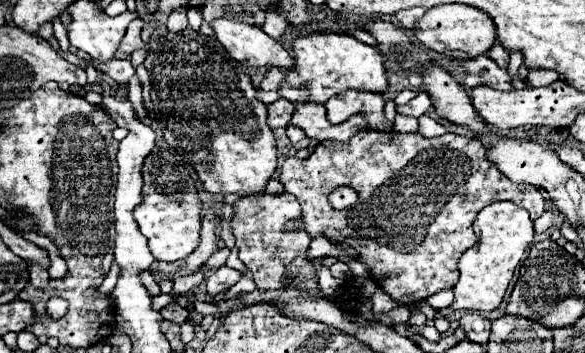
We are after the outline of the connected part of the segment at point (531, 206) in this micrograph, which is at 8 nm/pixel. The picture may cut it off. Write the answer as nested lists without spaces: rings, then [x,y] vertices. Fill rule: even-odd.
[[[363,130],[349,142],[319,142],[309,158],[297,160],[287,158],[281,166],[279,180],[285,190],[291,192],[301,204],[301,218],[289,220],[287,230],[305,230],[311,238],[317,234],[327,236],[331,242],[349,244],[357,250],[361,262],[367,264],[379,286],[395,298],[399,304],[413,304],[425,300],[431,294],[453,288],[459,280],[457,260],[459,256],[477,244],[473,232],[473,220],[477,212],[497,200],[511,200],[523,206],[531,220],[537,220],[545,212],[545,198],[537,186],[513,184],[497,164],[485,156],[485,146],[477,136],[443,134],[439,138],[423,138],[421,134],[397,134],[397,132],[377,132]],[[347,184],[357,190],[359,200],[349,210],[333,210],[327,202],[327,194]]]

